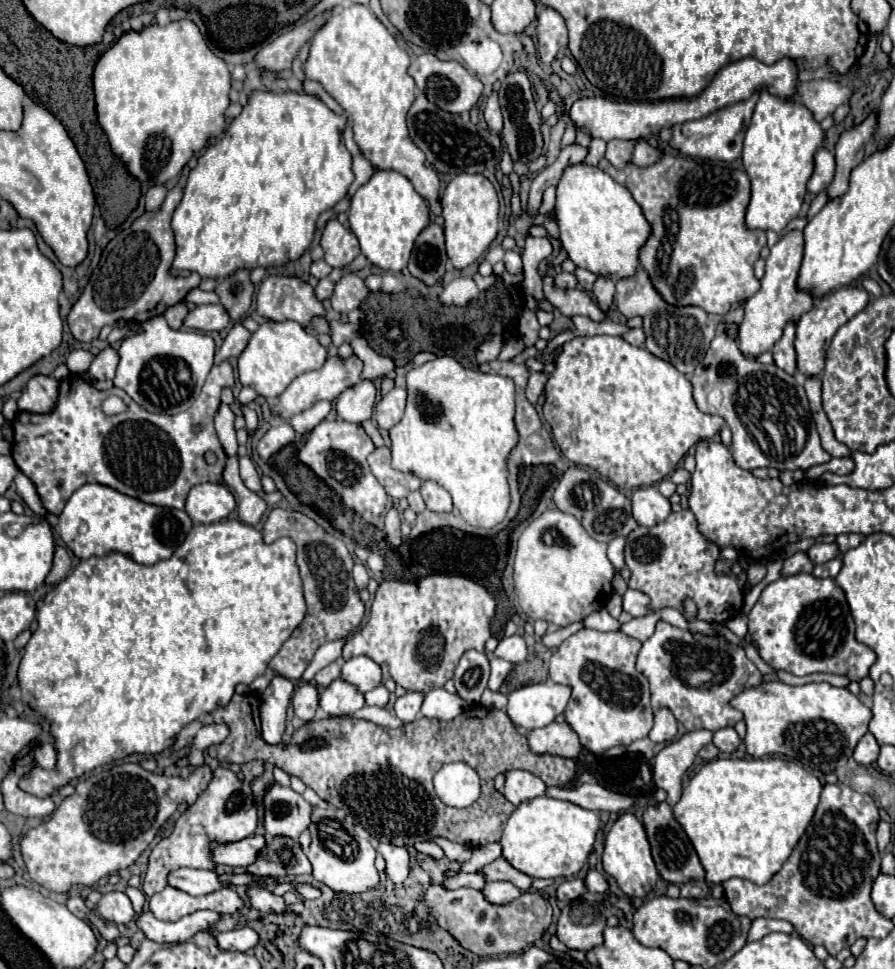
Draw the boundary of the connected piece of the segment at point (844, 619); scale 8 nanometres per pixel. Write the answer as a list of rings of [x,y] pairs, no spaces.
[[[810,573],[780,577],[778,581],[770,583],[760,593],[756,605],[748,613],[748,633],[754,637],[756,645],[760,647],[760,657],[772,669],[776,671],[784,669],[794,675],[836,673],[852,681],[860,681],[868,677],[868,671],[876,661],[876,653],[854,639],[854,629],[856,625],[850,615],[850,607],[848,607],[844,591],[834,583],[834,579],[816,579]]]

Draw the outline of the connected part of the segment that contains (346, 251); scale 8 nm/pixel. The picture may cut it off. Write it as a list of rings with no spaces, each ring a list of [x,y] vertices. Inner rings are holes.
[[[330,219],[322,233],[320,241],[324,249],[324,261],[330,267],[344,267],[350,265],[360,255],[360,245],[356,235],[338,223],[338,219]]]

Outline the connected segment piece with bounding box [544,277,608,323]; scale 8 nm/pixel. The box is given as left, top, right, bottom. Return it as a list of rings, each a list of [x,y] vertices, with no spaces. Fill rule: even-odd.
[[[544,277],[544,295],[566,317],[586,315],[596,323],[608,319],[608,313],[596,305],[596,301],[592,299],[590,293],[556,289],[556,285],[552,285],[552,277]]]

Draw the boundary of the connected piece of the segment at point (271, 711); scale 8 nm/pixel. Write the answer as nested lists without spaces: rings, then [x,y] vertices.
[[[272,677],[268,689],[262,695],[260,705],[260,725],[262,725],[262,739],[268,745],[278,745],[284,733],[286,709],[288,699],[292,695],[292,683],[284,681],[284,677]]]

